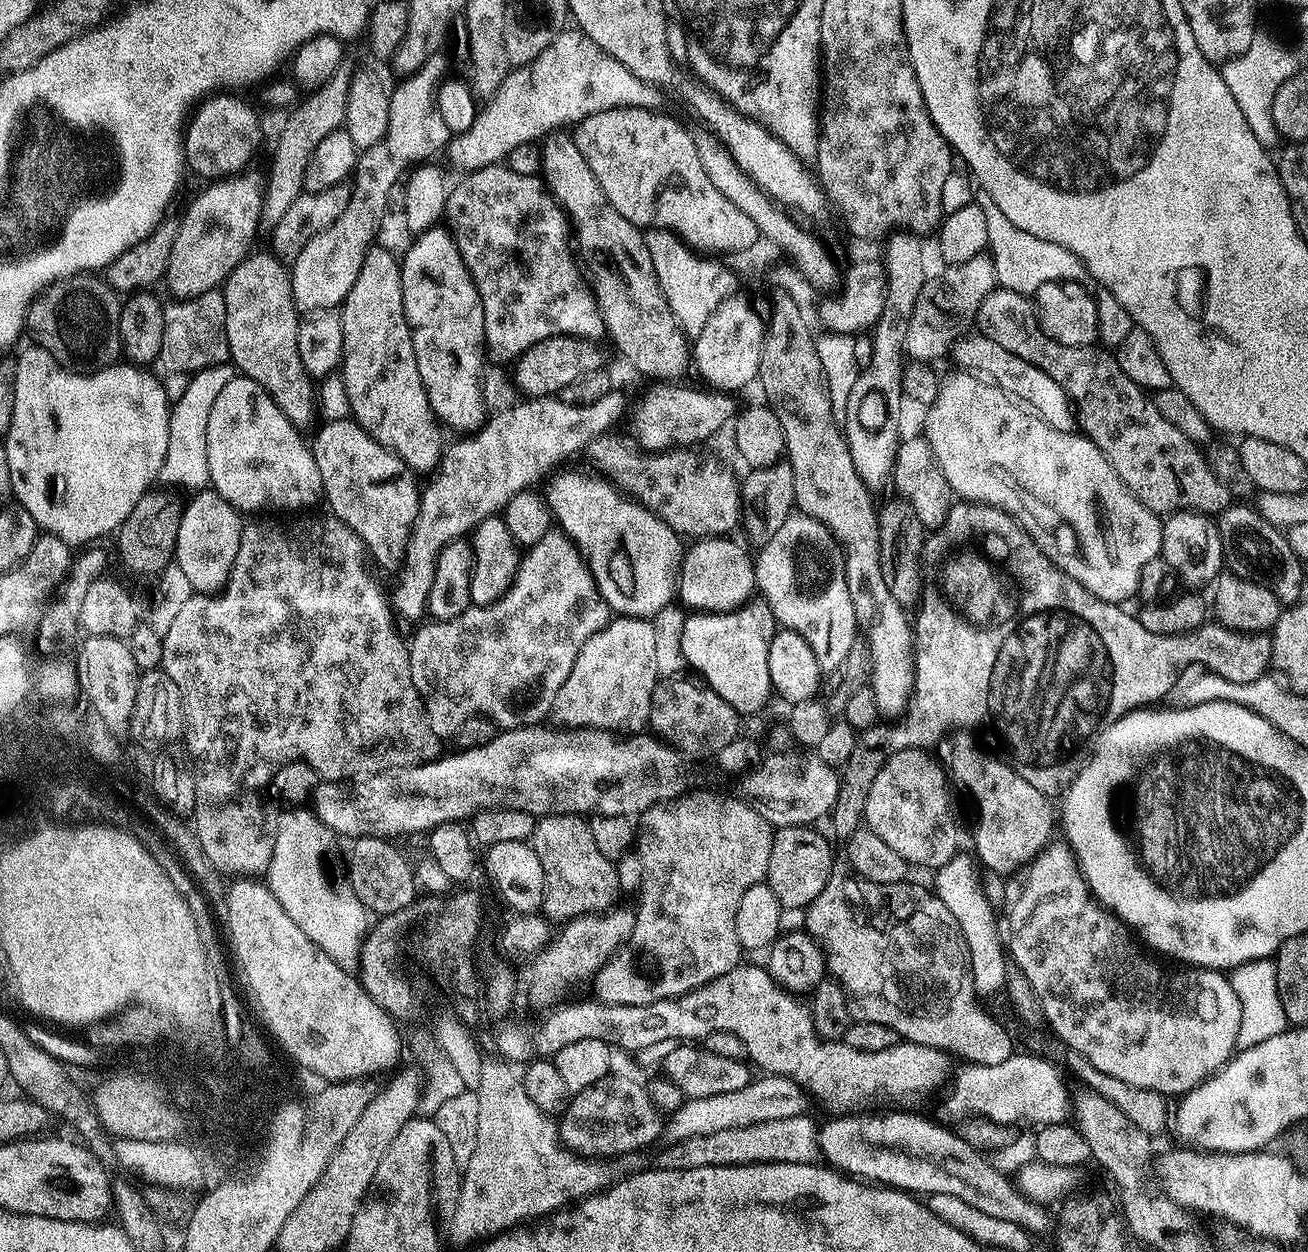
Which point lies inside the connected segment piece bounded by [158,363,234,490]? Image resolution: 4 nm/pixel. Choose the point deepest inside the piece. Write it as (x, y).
(185, 464)

